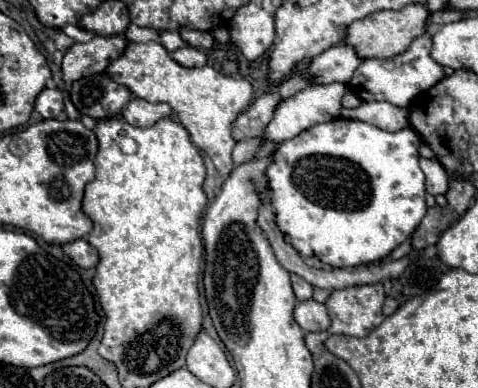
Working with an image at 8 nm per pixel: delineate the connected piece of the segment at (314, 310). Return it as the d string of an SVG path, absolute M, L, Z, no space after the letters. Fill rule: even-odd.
M315 300L299 302L295 306L295 320L305 332L323 332L331 324L325 304L319 304Z

